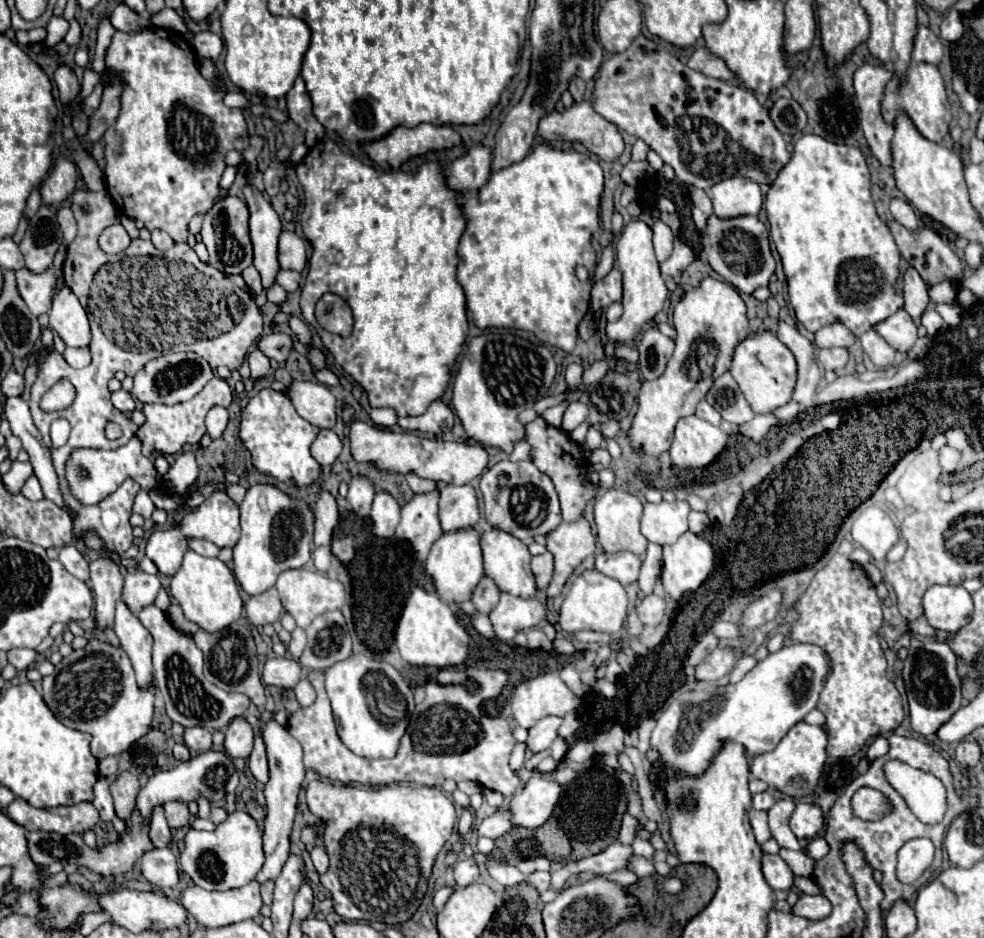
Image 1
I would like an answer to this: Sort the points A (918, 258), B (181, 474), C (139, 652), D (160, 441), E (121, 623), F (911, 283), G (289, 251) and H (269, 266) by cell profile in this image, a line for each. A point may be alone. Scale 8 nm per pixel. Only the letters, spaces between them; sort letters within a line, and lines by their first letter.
A
B
C E
D
F
G
H

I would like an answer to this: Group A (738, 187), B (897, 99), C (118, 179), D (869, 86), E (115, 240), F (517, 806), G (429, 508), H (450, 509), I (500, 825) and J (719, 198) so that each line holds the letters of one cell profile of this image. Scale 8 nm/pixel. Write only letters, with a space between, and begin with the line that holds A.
A J
B
C
D
E
F
G
H
I

